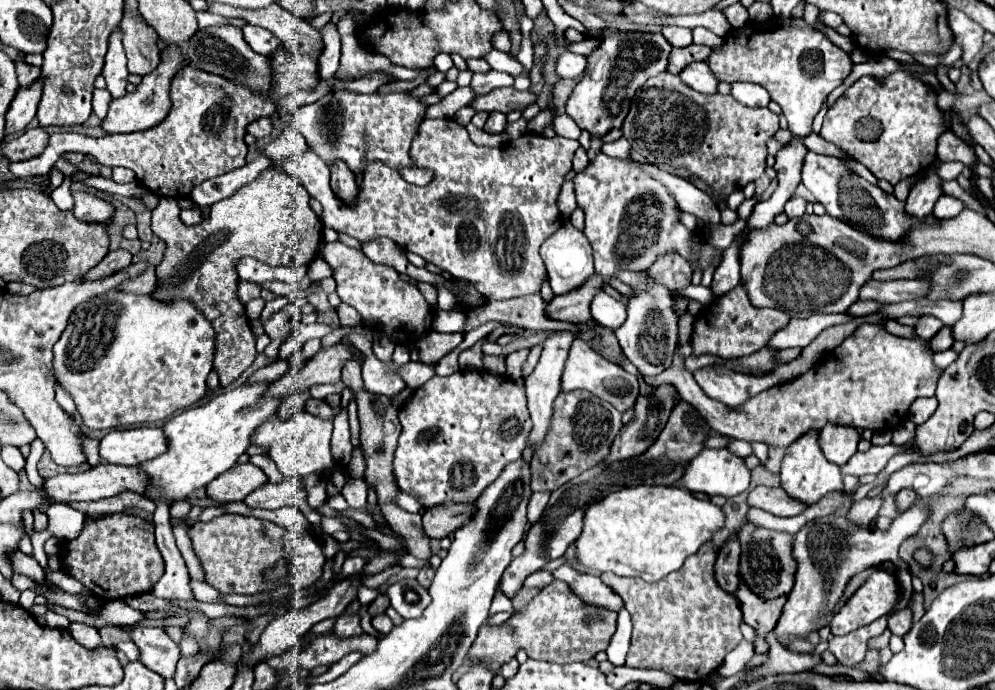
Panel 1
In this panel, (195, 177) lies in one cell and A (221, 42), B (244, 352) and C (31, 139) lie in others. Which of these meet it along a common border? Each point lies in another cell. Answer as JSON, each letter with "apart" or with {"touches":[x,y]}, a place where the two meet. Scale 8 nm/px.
{"A":{"touches":[235,82]},"B":{"touches":[169,197]},"C":{"touches":[35,156]}}

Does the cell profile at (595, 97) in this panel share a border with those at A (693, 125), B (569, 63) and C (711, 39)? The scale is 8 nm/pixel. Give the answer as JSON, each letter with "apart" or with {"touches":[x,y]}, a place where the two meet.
{"A":{"touches":[635,94]},"B":{"touches":[586,64]},"C":{"touches":[692,35]}}

